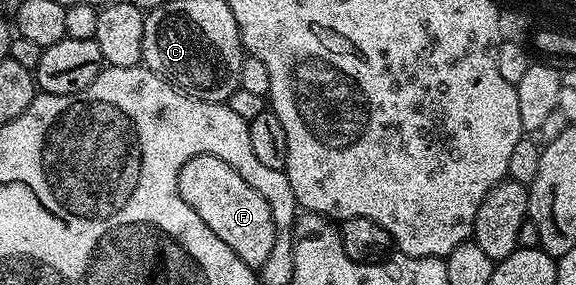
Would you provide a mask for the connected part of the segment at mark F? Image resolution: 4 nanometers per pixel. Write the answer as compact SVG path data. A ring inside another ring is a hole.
M192 156L192 160L188 160L180 168L178 191L182 199L200 216L200 220L204 220L204 224L208 224L208 228L212 228L212 232L216 232L216 236L220 236L220 240L224 240L224 244L228 244L228 248L232 248L232 252L236 252L236 256L244 260L244 264L255 268L266 265L276 237L274 217L264 196L260 196L260 192L256 192L256 188L241 178L236 170L216 156Z

